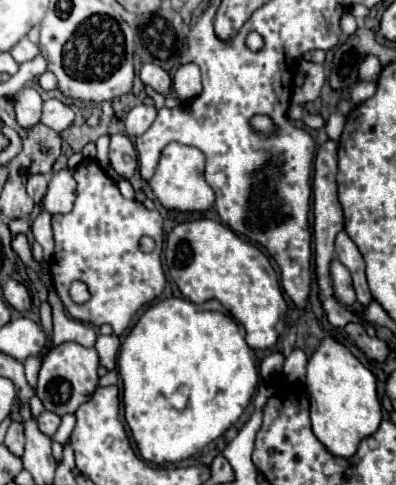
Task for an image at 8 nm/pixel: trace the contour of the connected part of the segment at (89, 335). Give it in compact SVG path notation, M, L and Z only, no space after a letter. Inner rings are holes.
M48 285L48 303L52 307L52 319L54 319L54 329L52 329L52 339L50 339L50 347L66 343L66 341L76 341L84 347L94 347L96 343L96 331L76 319L70 319L64 313L62 301L60 297L52 291L52 287Z

